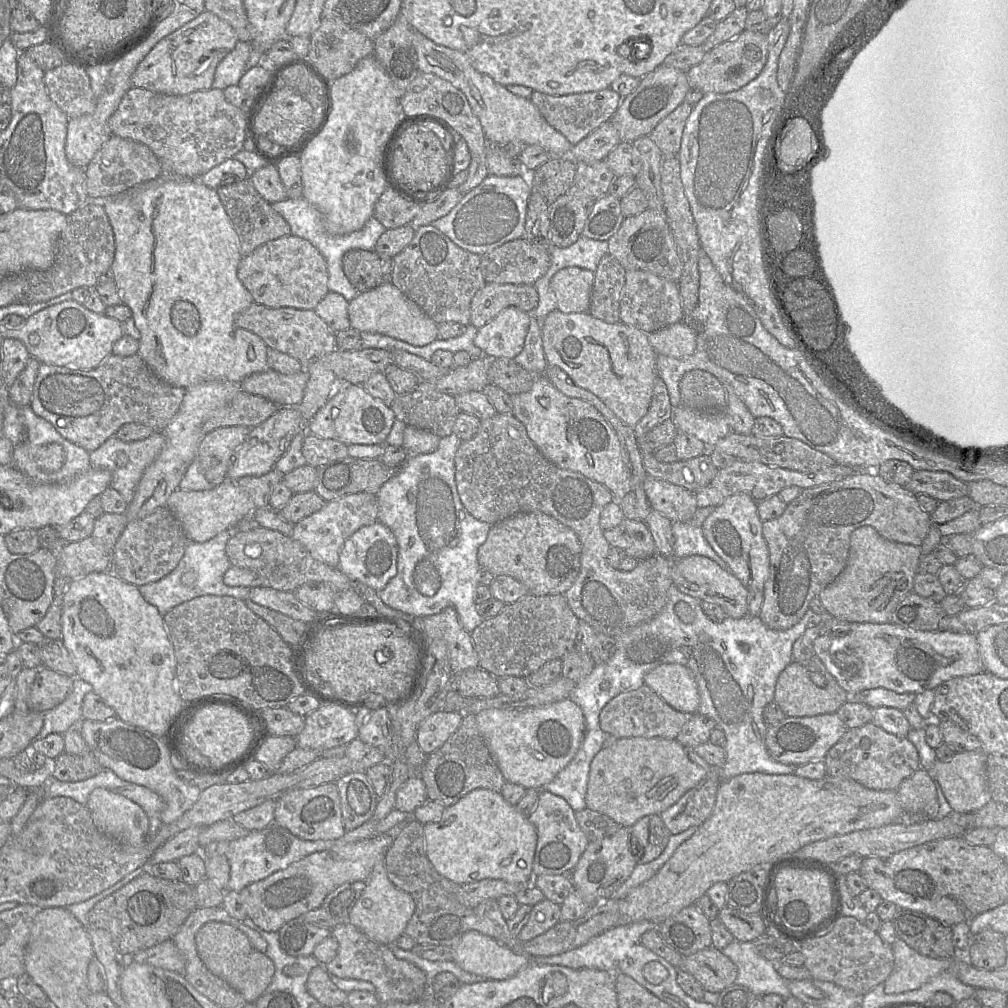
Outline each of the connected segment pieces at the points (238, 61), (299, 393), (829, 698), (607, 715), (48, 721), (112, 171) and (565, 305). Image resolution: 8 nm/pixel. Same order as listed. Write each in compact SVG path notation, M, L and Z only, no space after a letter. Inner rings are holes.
M238 41L235 48L230 51L218 64L212 88L224 90L231 85L238 85L240 79L246 72L246 65L251 58L252 45L250 42Z
M269 369L244 378L241 389L262 396L280 407L296 407L303 400L308 380L309 374L305 369L289 375Z
M814 655L808 663L808 667L796 660L793 660L785 667L775 685L774 701L781 707L786 716L805 717L836 713L844 703L850 700L850 696L827 671L824 663ZM810 671L818 671L826 677L828 683L824 688L813 683L810 678Z
M647 685L613 697L600 713L600 727L610 738L662 737L675 739L693 714L676 710Z
M75 677L73 690L69 696L55 708L43 712L43 727L35 740L43 739L50 734L63 735L71 727L78 727L83 720L83 699L91 691L93 687L90 683Z
M111 135L84 168L89 201L103 199L158 178L163 168L159 158L145 144Z
M567 267L551 279L558 309L563 313L589 312L595 272L580 267Z

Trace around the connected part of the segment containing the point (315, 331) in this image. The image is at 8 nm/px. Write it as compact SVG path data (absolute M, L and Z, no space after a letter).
M253 302L249 308L235 317L235 325L247 329L265 342L268 348L286 353L303 364L336 350L336 332L321 319L314 310L293 307L269 308Z

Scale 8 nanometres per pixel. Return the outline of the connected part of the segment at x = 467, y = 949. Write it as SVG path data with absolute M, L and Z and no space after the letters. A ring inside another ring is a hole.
M471 930L453 947L454 961L462 970L486 980L506 980L527 966L529 955L516 953L493 938Z

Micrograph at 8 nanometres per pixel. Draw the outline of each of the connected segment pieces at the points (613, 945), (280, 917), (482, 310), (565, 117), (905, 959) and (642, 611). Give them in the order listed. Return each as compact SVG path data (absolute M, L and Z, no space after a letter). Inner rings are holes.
M650 920L632 922L612 928L573 950L553 956L533 957L533 959L536 960L536 964L562 965L573 969L590 968L616 973L618 963L634 944L640 942L642 934L650 929L658 929L658 926L658 923Z
M383 833L343 846L334 846L314 852L263 880L251 883L239 892L247 917L265 931L278 932L290 920L322 906L325 897L336 887L346 882L366 882L379 862L385 864L386 853L393 841L388 833Z
M486 282L471 300L470 324L479 329L507 307L531 312L538 304L539 293L534 285Z
M609 87L599 91L562 96L552 96L533 91L530 100L546 122L563 134L572 145L575 145L612 118L620 105L622 97Z
M899 937L891 945L893 970L884 981L886 994L900 994L919 988L930 978L950 969L952 960L924 956Z
M496 413L481 421L477 434L462 441L455 455L455 481L460 499L467 511L480 521L495 524L519 513L541 512L547 514L577 535L581 544L580 570L573 585L565 592L567 604L575 616L588 623L596 633L616 637L624 631L646 622L661 612L667 601L667 592L672 585L671 561L656 553L638 561L631 571L622 571L609 566L607 555L610 544L600 526L602 509L612 501L613 494L582 473L560 468L546 459L528 436L526 427L512 413Z

